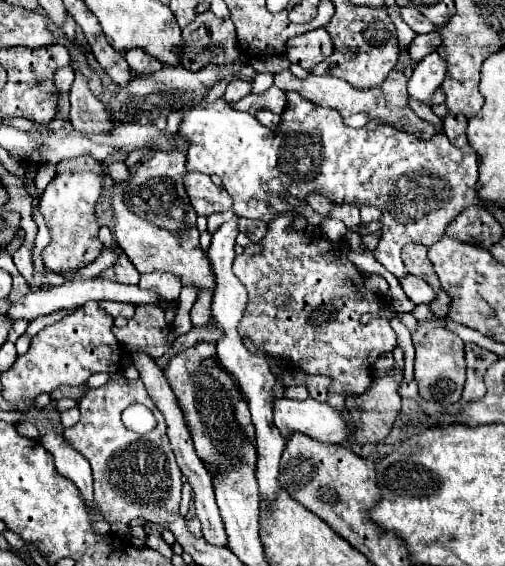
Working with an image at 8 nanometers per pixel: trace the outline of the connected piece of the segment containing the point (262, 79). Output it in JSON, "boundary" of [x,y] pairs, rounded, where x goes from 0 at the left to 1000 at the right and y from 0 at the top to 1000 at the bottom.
{"boundary":[[[513,131],[505,141],[501,141],[501,166],[509,166],[509,159],[513,163],[529,163],[529,155],[533,152],[541,152],[541,131]]]}

